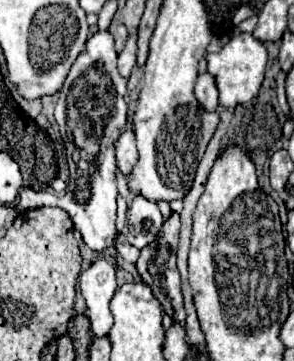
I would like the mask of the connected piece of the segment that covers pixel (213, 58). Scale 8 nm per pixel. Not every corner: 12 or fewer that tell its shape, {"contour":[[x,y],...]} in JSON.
{"contour":[[253,34],[207,54],[225,108],[257,96],[267,64]]}

